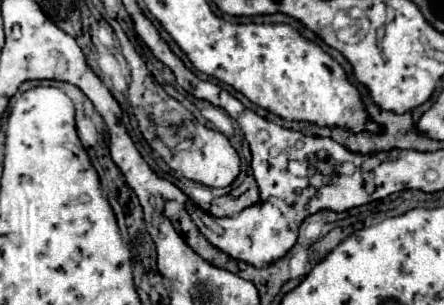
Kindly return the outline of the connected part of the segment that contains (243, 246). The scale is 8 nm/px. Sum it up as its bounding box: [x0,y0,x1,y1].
[186,202,298,268]

